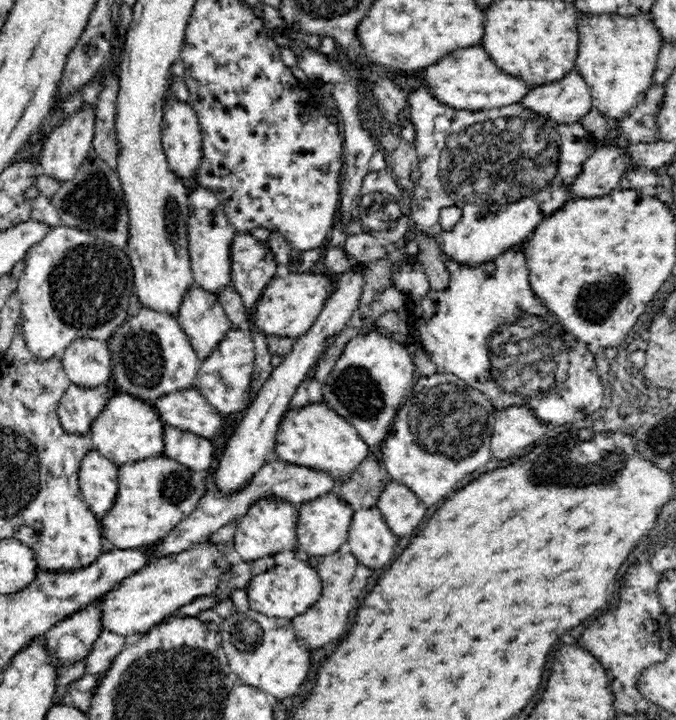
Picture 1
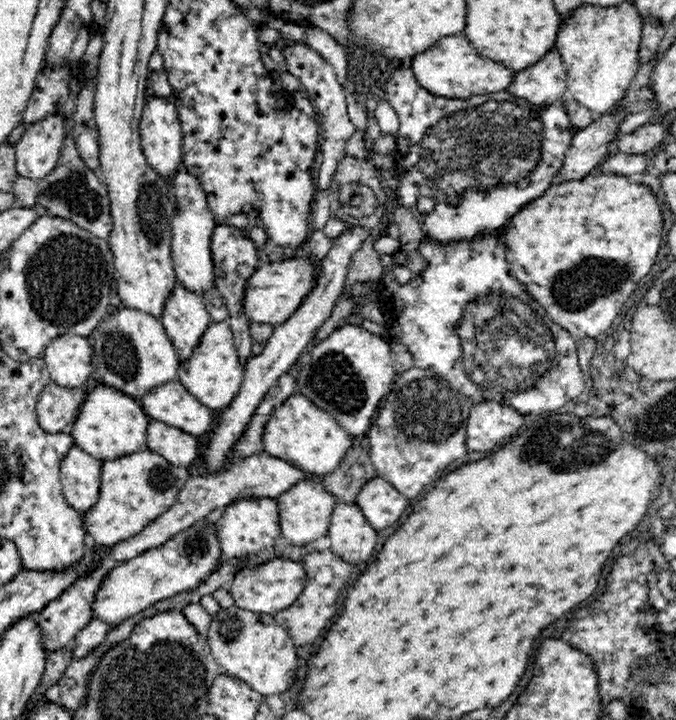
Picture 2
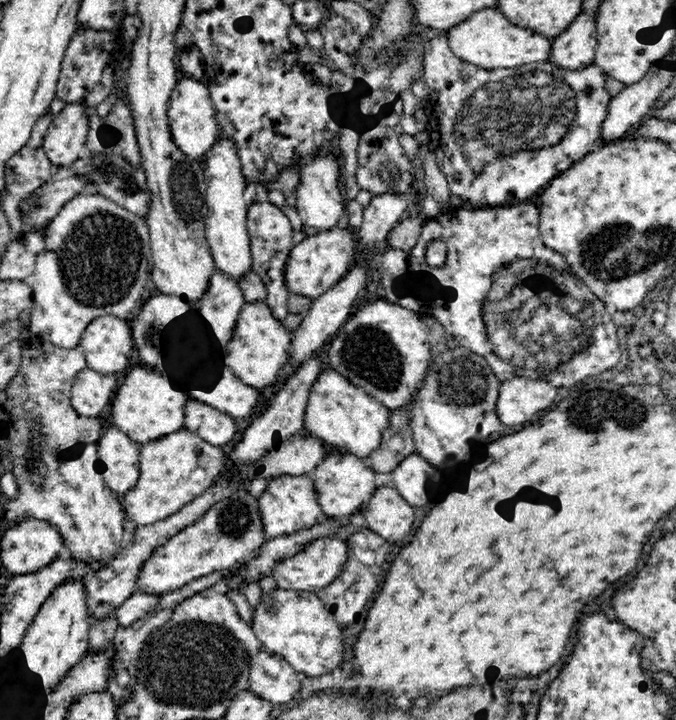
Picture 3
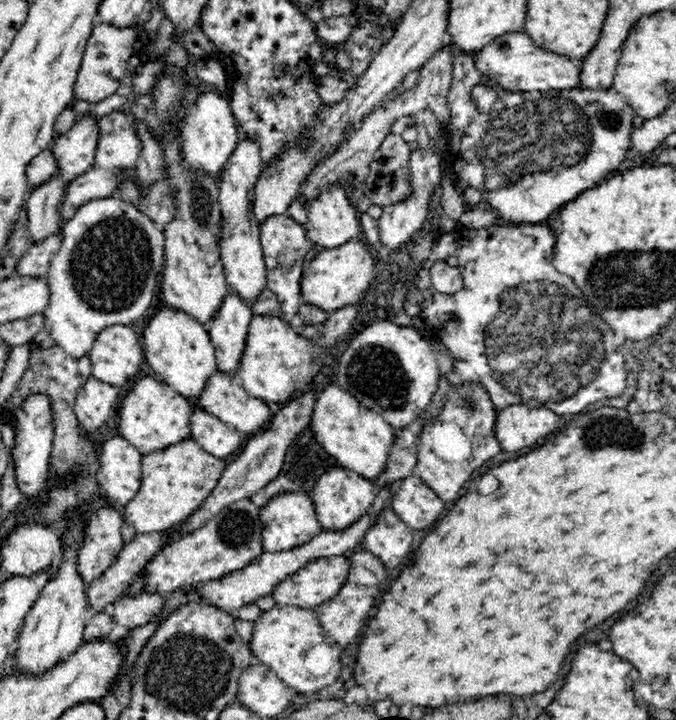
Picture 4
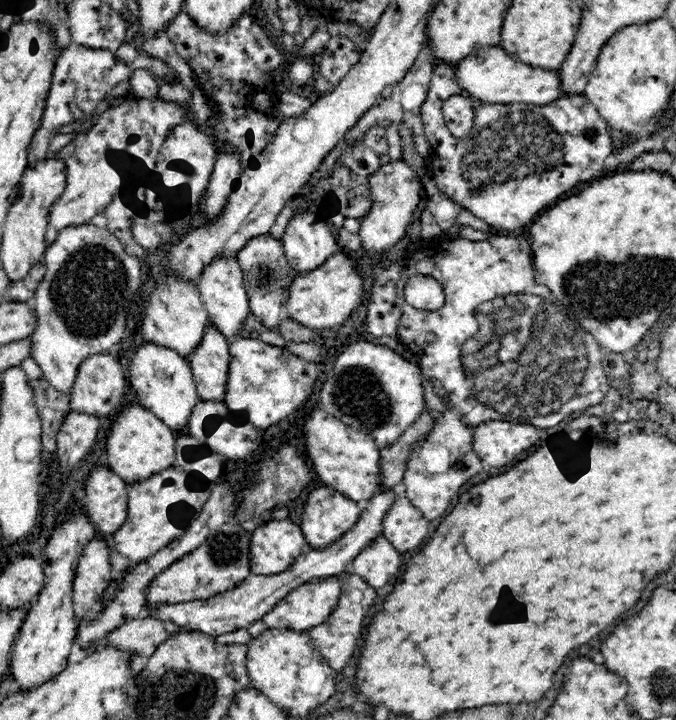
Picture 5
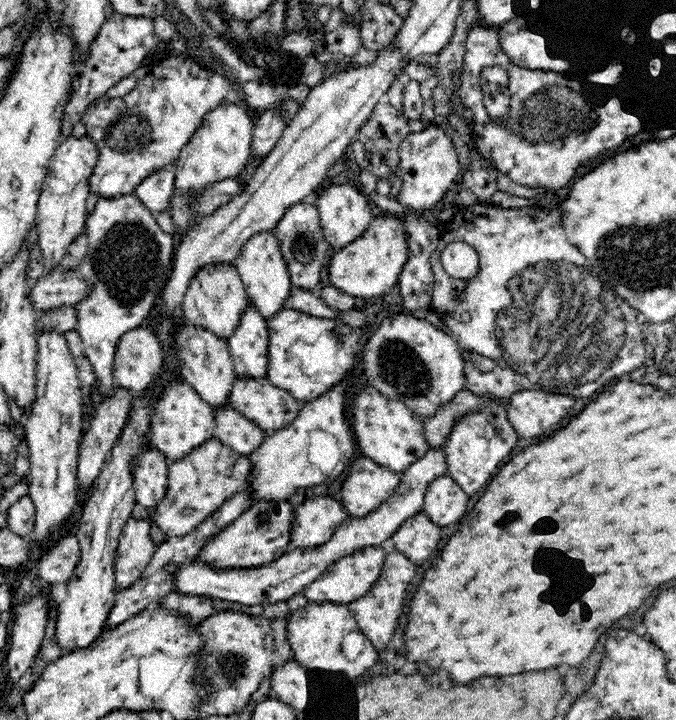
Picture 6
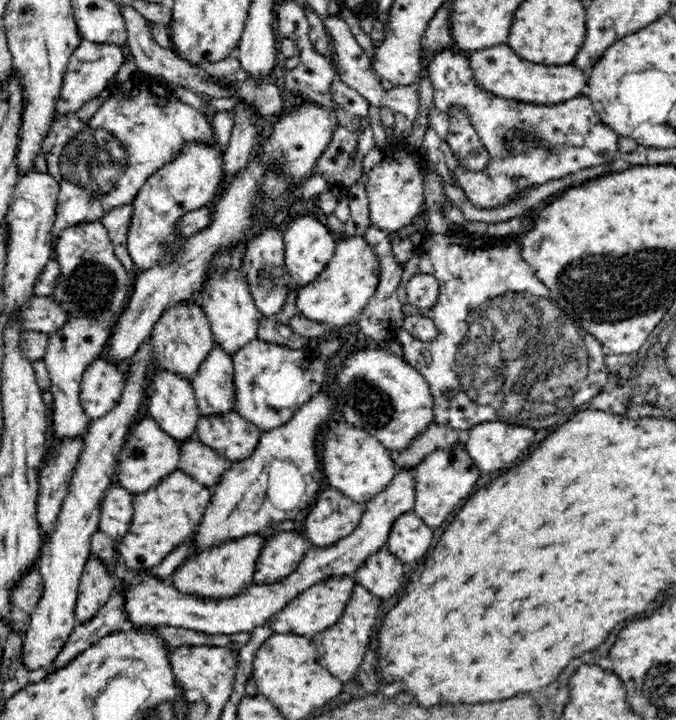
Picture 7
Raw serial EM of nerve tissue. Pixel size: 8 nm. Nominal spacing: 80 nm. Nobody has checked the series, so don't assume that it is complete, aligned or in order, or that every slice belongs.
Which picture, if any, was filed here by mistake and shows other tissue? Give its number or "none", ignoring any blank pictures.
none

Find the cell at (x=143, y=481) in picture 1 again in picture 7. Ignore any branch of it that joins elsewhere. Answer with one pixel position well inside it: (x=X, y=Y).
(x=163, y=519)

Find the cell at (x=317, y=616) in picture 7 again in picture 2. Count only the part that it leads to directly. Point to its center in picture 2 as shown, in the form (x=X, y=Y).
(x=270, y=587)

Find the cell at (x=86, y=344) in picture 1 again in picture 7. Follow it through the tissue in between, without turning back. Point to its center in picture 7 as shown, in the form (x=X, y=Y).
(x=103, y=385)

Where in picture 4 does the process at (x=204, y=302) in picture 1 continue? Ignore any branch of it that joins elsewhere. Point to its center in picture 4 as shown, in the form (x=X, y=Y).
(x=228, y=331)

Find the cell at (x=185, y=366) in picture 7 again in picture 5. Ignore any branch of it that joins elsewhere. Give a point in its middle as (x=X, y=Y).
(x=176, y=316)

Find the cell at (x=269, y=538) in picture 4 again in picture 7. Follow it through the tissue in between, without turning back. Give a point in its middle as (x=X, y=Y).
(x=282, y=553)

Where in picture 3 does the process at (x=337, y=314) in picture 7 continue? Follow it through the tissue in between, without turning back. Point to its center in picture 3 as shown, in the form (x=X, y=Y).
(x=317, y=264)

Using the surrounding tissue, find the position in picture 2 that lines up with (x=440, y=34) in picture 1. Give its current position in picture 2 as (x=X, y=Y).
(x=417, y=24)

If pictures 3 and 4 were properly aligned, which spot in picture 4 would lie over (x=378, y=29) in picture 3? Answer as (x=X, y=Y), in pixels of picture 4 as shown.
(x=399, y=48)

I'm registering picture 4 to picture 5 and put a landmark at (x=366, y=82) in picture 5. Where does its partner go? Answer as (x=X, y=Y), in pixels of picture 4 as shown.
(x=394, y=64)

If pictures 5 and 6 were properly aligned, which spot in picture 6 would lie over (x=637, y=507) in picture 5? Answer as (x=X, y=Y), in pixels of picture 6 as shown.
(x=675, y=475)

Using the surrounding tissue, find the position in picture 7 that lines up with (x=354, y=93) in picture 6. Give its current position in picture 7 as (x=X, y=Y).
(x=318, y=123)

